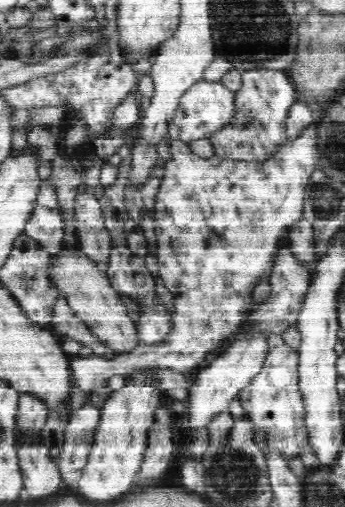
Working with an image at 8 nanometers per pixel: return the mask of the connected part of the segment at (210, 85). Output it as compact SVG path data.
M199 78L181 96L179 106L170 122L168 134L173 141L191 142L195 139L203 139L211 132L219 130L225 122L233 116L234 92L225 87L220 80Z

